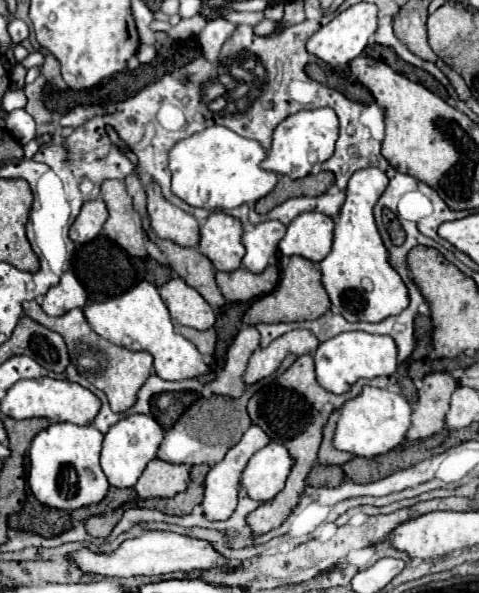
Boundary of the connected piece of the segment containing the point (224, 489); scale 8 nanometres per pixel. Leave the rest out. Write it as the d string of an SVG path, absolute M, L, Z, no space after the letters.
M251 426L239 444L235 444L221 462L217 462L215 466L211 466L207 478L205 478L205 498L203 498L203 510L205 510L205 516L209 520L227 520L233 512L235 512L235 506L237 506L237 494L239 494L239 482L241 482L241 474L249 462L249 458L261 450L263 446L267 446L271 440L267 438L265 430L261 426Z

